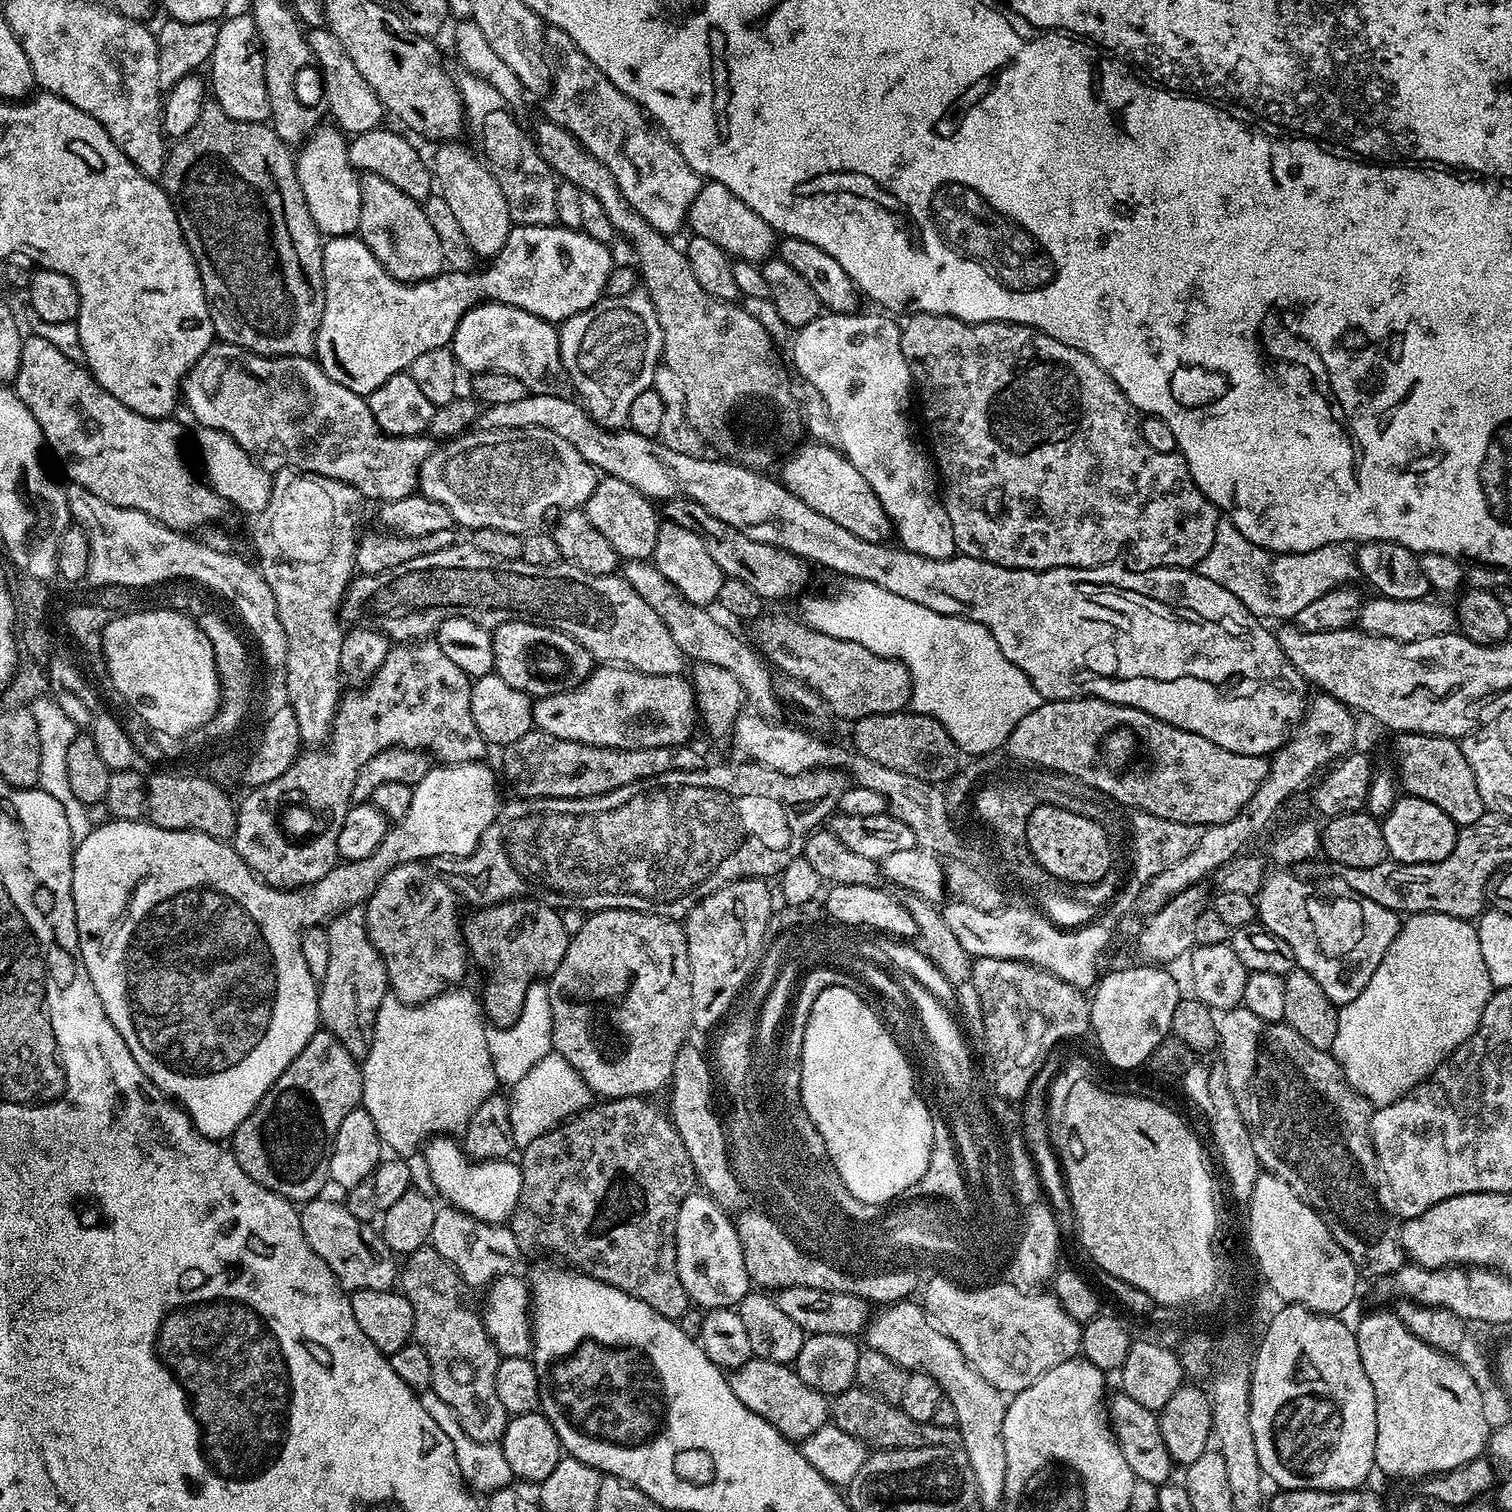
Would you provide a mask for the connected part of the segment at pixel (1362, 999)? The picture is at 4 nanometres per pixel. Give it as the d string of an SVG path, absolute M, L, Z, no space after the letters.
M1418 912L1409 915L1405 920L1408 921L1405 923L1403 921L1399 925L1400 933L1394 938L1394 942L1390 942L1386 950L1386 958L1378 962L1378 970L1372 972L1370 982L1366 982L1362 994L1358 994L1354 1002L1343 1005L1339 1009L1338 1034L1334 1034L1334 1046L1330 1049L1336 1061L1340 1063L1340 1068L1344 1071L1344 1077L1348 1079L1350 1086L1354 1086L1354 1090L1361 1092L1376 1108L1386 1106L1390 1102L1398 1102L1398 1098L1405 1096L1411 1088L1417 1088L1419 1084L1424 1083L1434 1069L1451 1056L1455 1048L1462 1046L1462 1042L1466 1042L1466 1038L1470 1038L1480 1024L1482 1010L1486 1010L1486 1002L1492 997L1494 991L1490 970L1486 970L1486 961L1482 958L1482 946L1478 942L1476 924L1472 920L1459 920L1437 912Z

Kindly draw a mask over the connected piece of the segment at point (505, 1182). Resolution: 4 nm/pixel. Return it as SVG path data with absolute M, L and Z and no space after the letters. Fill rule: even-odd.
M441 1134L432 1137L423 1145L424 1164L432 1175L432 1184L445 1196L447 1203L460 1208L466 1216L484 1220L488 1224L499 1224L507 1221L518 1202L522 1190L522 1174L519 1163L511 1159L481 1160L471 1159L451 1135Z

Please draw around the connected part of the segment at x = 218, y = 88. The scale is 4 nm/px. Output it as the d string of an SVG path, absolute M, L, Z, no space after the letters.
M250 14L230 16L220 24L218 42L214 42L214 54L210 61L210 92L216 95L213 96L215 103L220 104L230 118L263 124L271 117L272 111L266 94L264 51L260 45L258 26Z

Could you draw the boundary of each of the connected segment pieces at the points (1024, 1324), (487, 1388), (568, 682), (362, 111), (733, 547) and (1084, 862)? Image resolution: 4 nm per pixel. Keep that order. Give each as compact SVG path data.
M943 1280L928 1283L922 1290L922 1307L928 1314L929 1320L942 1330L942 1334L949 1336L962 1350L966 1362L990 1382L999 1392L1015 1394L1026 1390L1042 1374L1054 1370L1067 1360L1077 1359L1080 1352L1081 1321L1075 1320L1066 1314L1055 1295L1045 1293L1043 1295L1020 1296L1019 1292L1012 1288L994 1288L990 1292L966 1292L956 1291L949 1287Z
M425 1246L407 1257L407 1264L400 1274L400 1288L411 1305L414 1306L415 1343L420 1344L429 1355L430 1368L433 1371L431 1391L438 1394L442 1402L455 1412L459 1424L470 1438L483 1444L497 1444L505 1434L510 1414L498 1399L496 1388L497 1366L500 1355L485 1329L483 1317L468 1308L463 1300L460 1288L462 1282L456 1269L431 1246Z
M521 620L499 624L492 632L494 672L514 690L527 692L533 698L552 696L579 686L590 668L590 657L580 643L553 628Z
M327 26L308 28L306 39L311 59L320 67L320 72L324 75L324 100L332 111L331 119L337 129L345 134L355 134L381 127L385 123L385 106L378 98L378 94L374 94L366 78L358 74L358 66L350 62L350 54L346 54L342 42L334 38L334 34Z
M684 497L667 501L663 505L662 514L669 523L684 526L698 534L709 551L710 558L717 562L725 577L746 582L764 602L784 600L787 596L796 596L803 590L806 564L793 552L788 552L785 548L775 548L766 542L754 542L754 538L746 538L742 530L734 530L734 526L710 515L700 503Z
M1037 803L1034 811L1028 816L1027 845L1031 858L1040 864L1054 879L1064 879L1068 884L1082 884L1081 886L1095 886L1101 877L1110 871L1108 864L1108 838L1110 832L1101 827L1098 821L1083 817L1082 814L1071 812L1058 805Z

